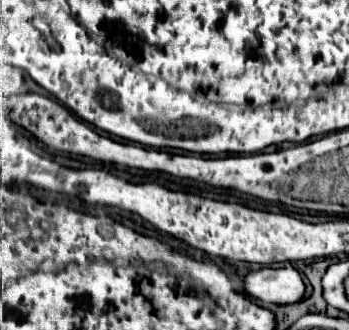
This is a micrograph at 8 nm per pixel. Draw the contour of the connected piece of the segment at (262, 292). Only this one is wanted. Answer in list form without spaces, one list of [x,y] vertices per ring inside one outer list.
[[[263,267],[245,277],[245,291],[263,303],[291,305],[303,301],[305,283],[293,267]]]

